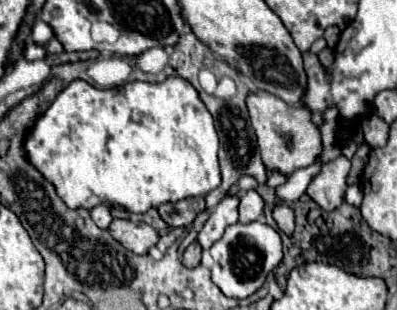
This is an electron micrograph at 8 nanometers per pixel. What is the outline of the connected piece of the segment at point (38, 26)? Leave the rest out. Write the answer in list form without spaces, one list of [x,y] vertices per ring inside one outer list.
[[[38,19],[34,25],[32,25],[32,39],[38,43],[38,45],[46,45],[52,37],[52,31],[50,31],[50,25],[48,23],[42,23],[42,19]]]

